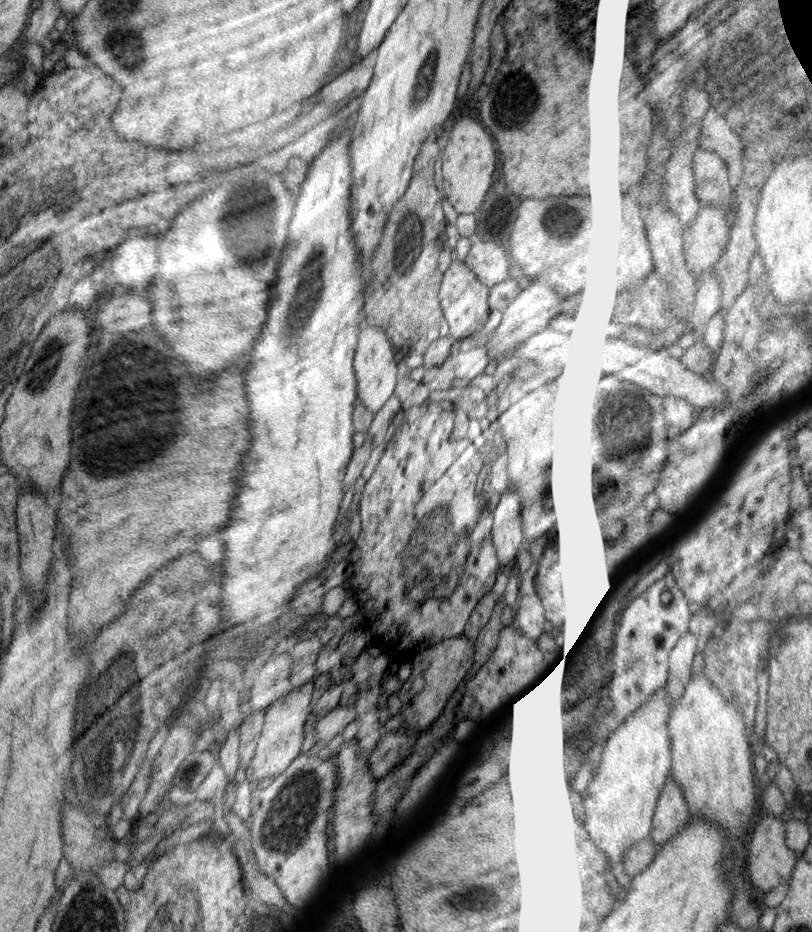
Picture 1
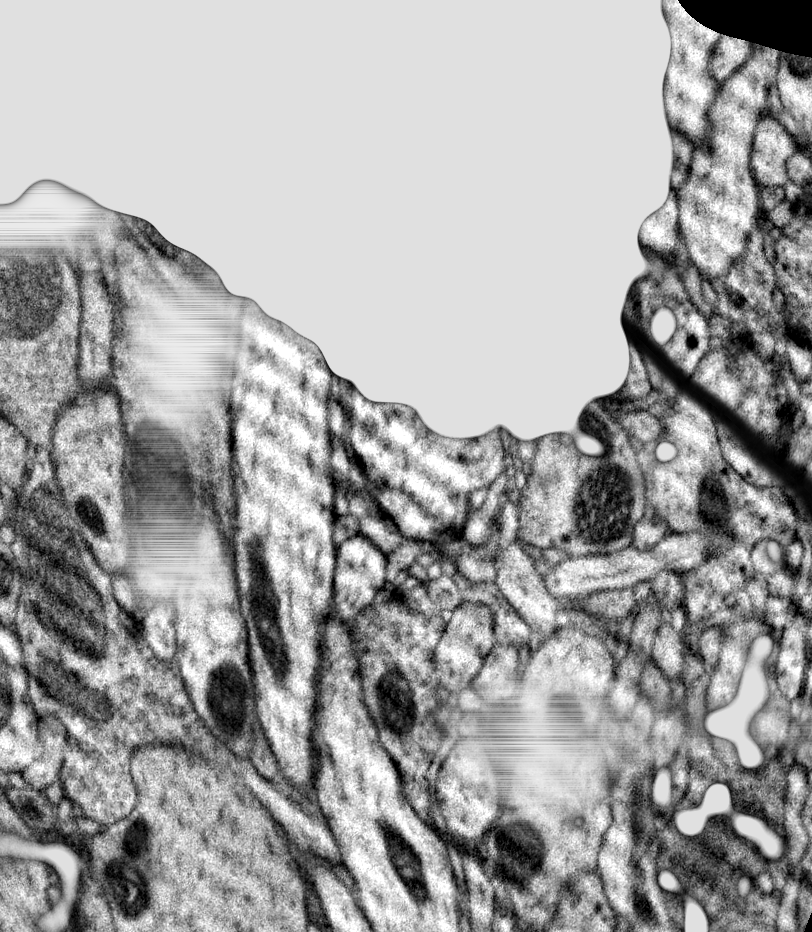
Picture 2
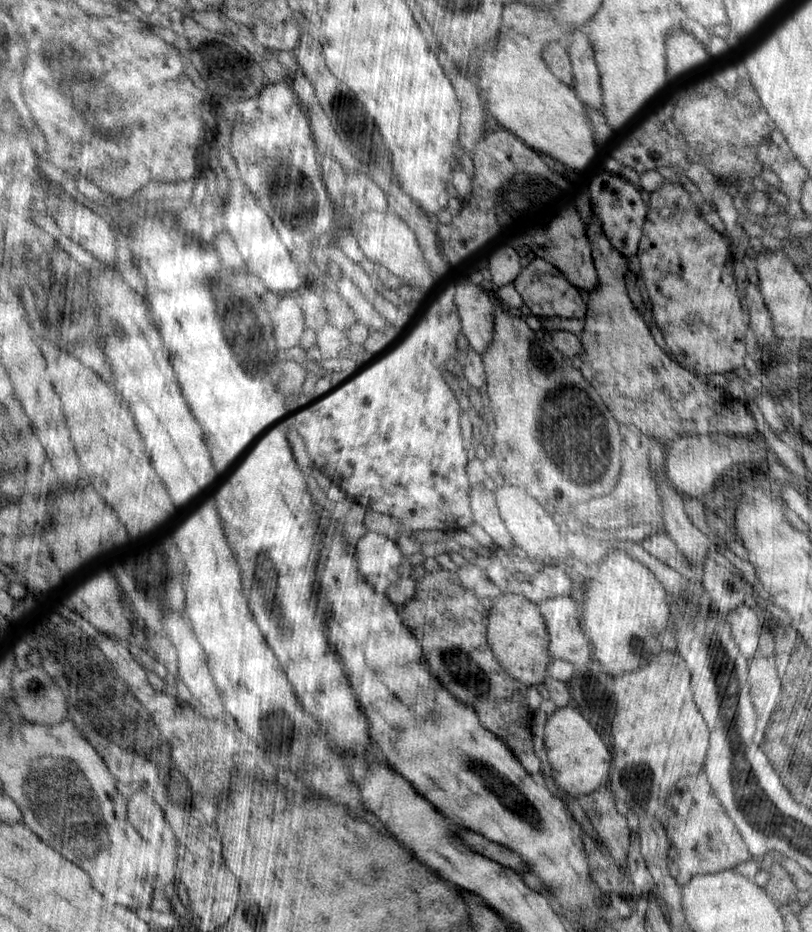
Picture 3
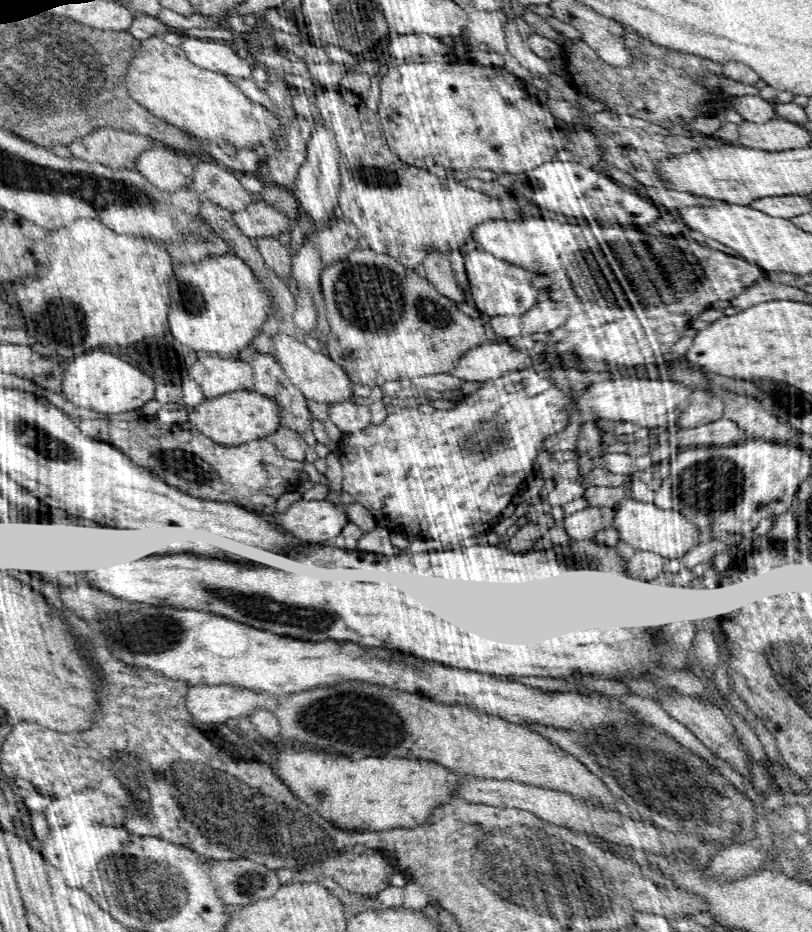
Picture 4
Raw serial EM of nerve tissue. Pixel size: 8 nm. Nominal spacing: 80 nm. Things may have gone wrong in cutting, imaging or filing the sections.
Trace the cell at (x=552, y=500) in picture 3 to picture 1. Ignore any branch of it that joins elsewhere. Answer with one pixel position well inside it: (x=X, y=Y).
(x=600, y=434)

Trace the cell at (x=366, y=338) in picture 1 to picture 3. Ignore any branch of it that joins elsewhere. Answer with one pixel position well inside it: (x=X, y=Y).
(x=379, y=558)

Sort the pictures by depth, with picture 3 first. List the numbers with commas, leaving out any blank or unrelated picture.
3, 4, 2, 1

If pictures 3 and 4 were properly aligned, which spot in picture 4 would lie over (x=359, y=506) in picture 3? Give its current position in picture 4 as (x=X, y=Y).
(x=376, y=523)

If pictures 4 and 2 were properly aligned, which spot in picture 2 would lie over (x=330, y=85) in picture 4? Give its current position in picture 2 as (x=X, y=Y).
(x=793, y=526)

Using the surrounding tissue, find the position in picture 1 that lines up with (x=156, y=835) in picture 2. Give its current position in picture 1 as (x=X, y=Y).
(x=153, y=63)

